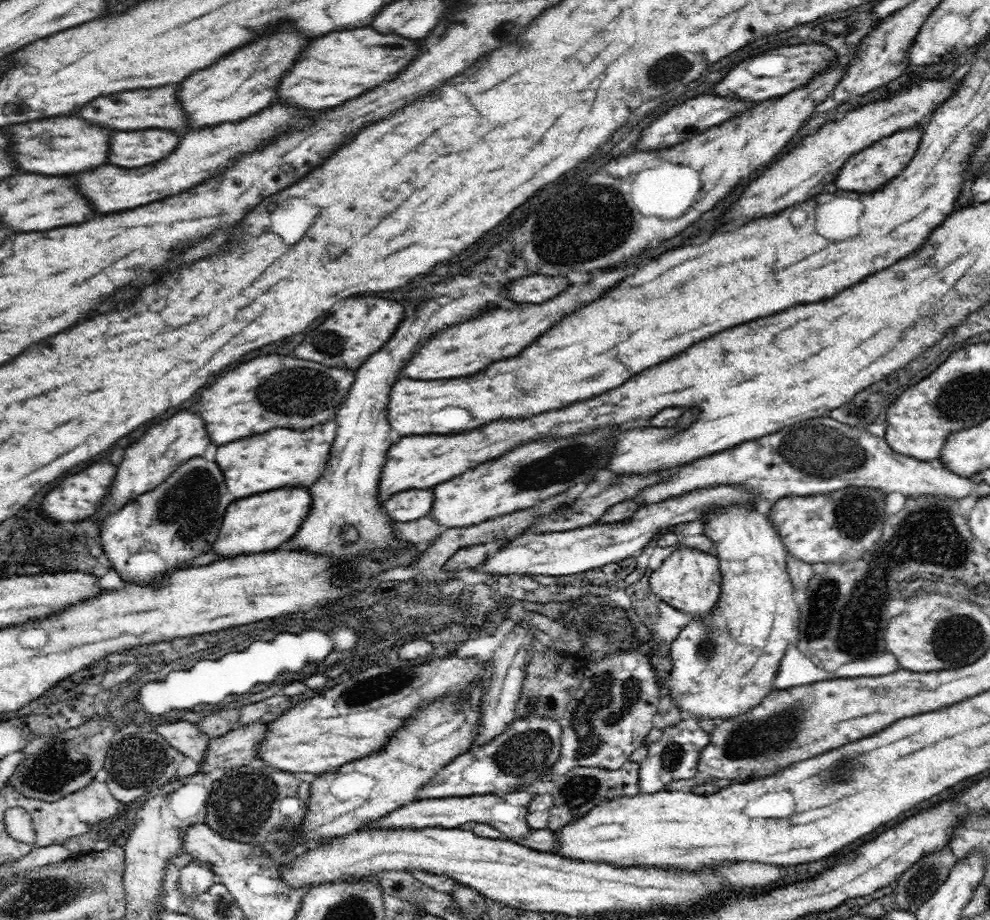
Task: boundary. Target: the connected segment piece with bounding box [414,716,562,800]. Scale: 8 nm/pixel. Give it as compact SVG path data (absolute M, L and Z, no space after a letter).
M515 717L502 734L484 744L474 745L468 752L441 768L437 776L416 792L414 800L483 794L502 796L521 786L532 785L544 778L544 774L559 759L561 732L561 724L554 719Z

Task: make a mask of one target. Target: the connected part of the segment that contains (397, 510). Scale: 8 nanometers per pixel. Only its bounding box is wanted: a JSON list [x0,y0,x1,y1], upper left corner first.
[386,490,434,522]

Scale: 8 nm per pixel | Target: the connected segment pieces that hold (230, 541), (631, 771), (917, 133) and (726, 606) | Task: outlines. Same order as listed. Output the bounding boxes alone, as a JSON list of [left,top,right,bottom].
[[212,488,312,556],[547,760,640,832],[836,126,923,192],[664,503,799,719]]

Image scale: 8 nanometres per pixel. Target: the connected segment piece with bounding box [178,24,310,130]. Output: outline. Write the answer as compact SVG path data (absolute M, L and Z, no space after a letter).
M280 24L276 32L268 32L268 36L260 36L260 40L252 40L252 44L220 58L214 66L188 76L178 92L180 106L188 114L188 128L198 130L224 122L240 122L274 104L280 78L290 70L308 42L304 36L298 36L296 28Z

